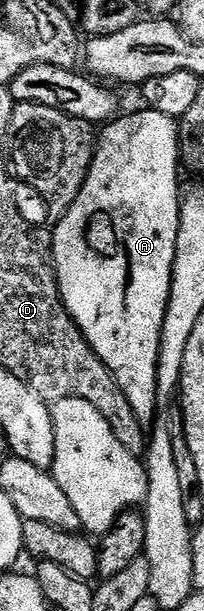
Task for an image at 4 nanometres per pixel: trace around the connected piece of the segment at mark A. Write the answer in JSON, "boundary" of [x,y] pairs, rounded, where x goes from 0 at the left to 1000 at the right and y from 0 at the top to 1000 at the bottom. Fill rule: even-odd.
{"boundary":[[[691,182],[642,190],[583,188],[495,211],[412,304],[363,336],[255,373],[255,391],[284,473],[333,514],[510,599],[529,599],[608,638],[647,671],[667,671],[686,691],[701,697],[735,697],[784,674],[765,622],[784,540],[804,534],[804,514],[833,486],[882,370],[882,209],[848,190]]]}

